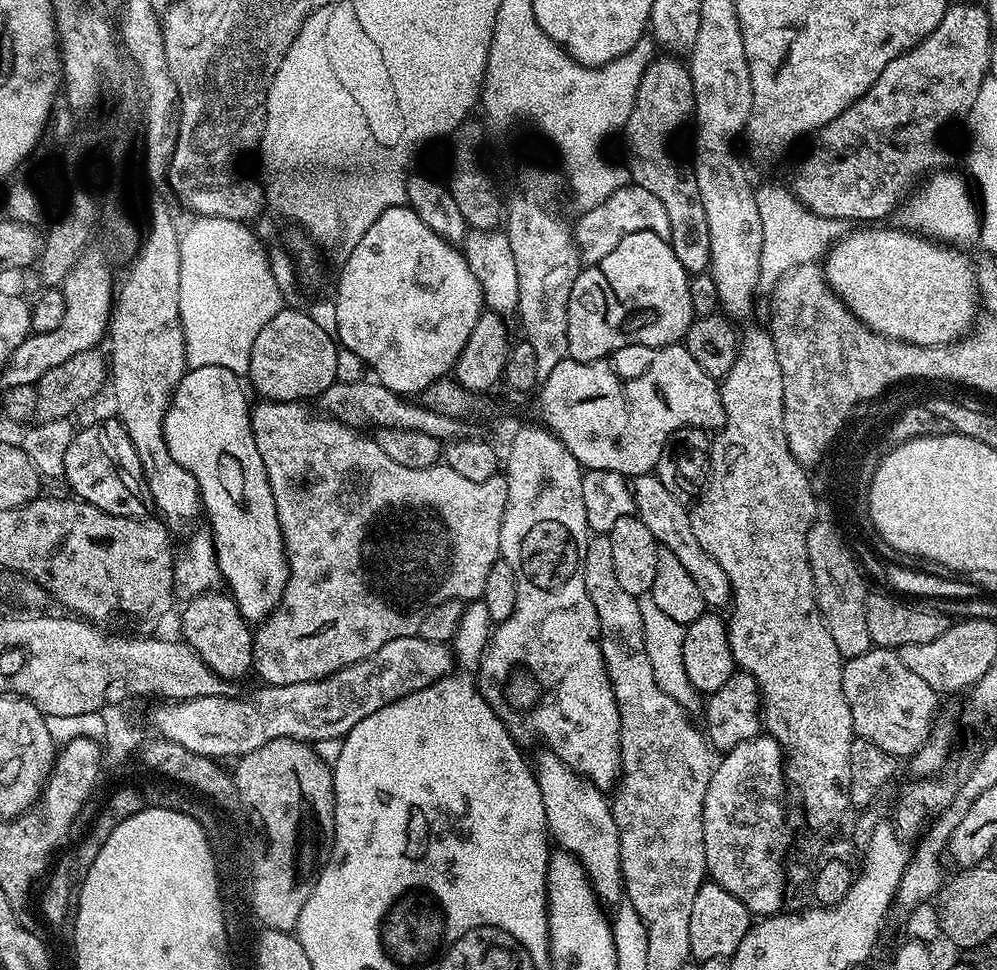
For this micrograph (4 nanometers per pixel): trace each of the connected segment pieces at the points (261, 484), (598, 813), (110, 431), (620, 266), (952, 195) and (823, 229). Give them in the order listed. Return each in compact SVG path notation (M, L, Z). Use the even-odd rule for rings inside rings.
M212 370L185 371L166 410L164 437L170 458L190 470L198 482L216 547L216 566L223 583L228 583L227 591L245 620L263 622L280 605L286 590L288 555L266 466L254 446L249 393L223 384L215 375Z
M547 750L540 751L536 760L534 756L534 771L538 790L542 790L542 806L546 806L546 822L551 839L555 843L557 840L560 843L557 845L563 851L575 856L584 867L592 889L605 905L619 905L624 896L624 876L620 873L618 826L614 822L609 797L595 784L591 784L588 777L566 766L566 762L562 762L555 754Z
M115 419L108 420L105 424L92 424L81 432L79 429L66 450L66 466L62 480L72 487L71 495L75 499L84 500L90 506L98 506L98 510L106 514L144 518L150 512L146 485L141 473L131 463L128 465L124 461L125 445L121 436L122 429Z
M638 230L634 234L626 234L626 238L622 238L622 242L618 242L618 246L614 246L614 250L610 250L610 254L606 254L606 258L602 258L597 264L581 267L578 278L574 282L574 290L570 290L570 302L568 303L569 357L573 360L581 360L585 364L591 360L600 360L602 356L608 356L610 353L617 352L620 348L625 348L631 344L641 344L651 348L664 348L668 344L681 343L694 319L694 313L690 306L689 279L690 274L684 269L682 262L678 262L678 258L674 254L669 241L663 240L658 234L647 232L646 230Z
M944 174L931 177L928 186L924 188L922 186L921 189L909 195L901 203L898 209L898 217L900 216L900 220L898 220L899 227L953 246L975 245L980 234L981 217L977 201L974 199L963 175L961 175L962 177L940 175ZM967 187L970 193L968 193Z
M764 184L755 189L758 214L762 220L759 287L771 290L791 270L802 264L819 261L842 236L848 235L847 220L835 220L814 214L805 208L791 191L776 184Z

